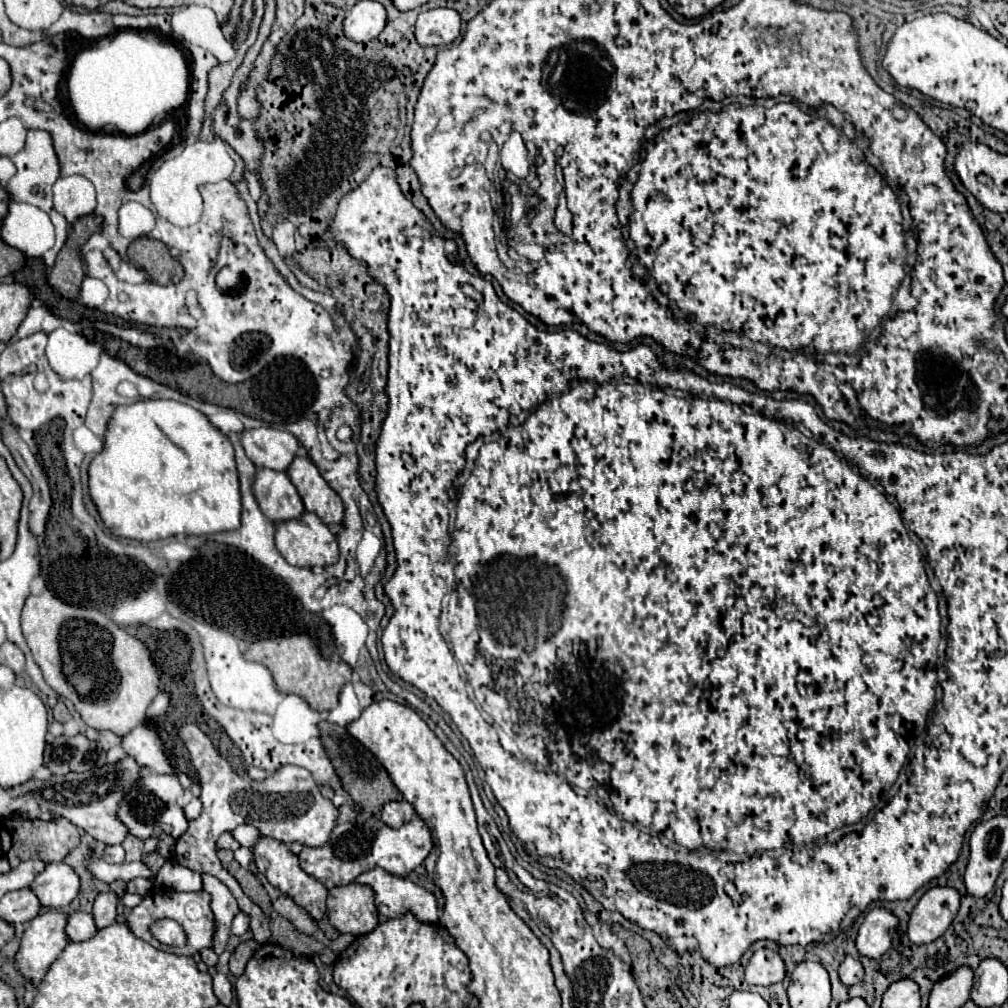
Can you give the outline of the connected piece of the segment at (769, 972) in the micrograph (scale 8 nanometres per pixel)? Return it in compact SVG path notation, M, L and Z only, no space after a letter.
M771 948L757 950L749 960L745 978L749 984L761 984L761 986L771 986L775 982L781 982L785 978L785 964L779 952Z

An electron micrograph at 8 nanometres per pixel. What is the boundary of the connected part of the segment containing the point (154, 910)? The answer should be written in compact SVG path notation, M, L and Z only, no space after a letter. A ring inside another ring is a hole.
M157 888L157 890L151 890L139 906L135 906L129 916L127 916L127 924L129 928L133 930L133 934L145 942L149 942L151 946L159 948L159 950L165 950L165 952L171 952L171 954L179 954L179 956L193 956L197 952L201 952L203 948L213 948L213 934L217 930L217 922L215 922L215 916L213 916L213 910L211 910L211 896L201 890L201 892L175 892L175 890L167 890L167 888ZM161 918L171 918L171 920L177 920L185 930L187 930L187 946L185 948L171 948L171 946L165 946L161 942L157 942L151 934L149 934L149 924L155 922L155 920L161 920Z

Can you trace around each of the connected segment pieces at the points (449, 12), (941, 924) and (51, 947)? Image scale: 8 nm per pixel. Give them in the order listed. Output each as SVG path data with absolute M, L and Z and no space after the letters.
M439 6L417 16L415 38L421 46L445 46L459 36L461 16L457 10Z
M937 886L925 892L919 900L919 904L911 912L909 920L909 938L913 944L929 944L953 922L957 916L961 904L961 896L955 888L947 886Z
M49 910L29 922L21 940L21 948L15 956L17 968L25 978L29 978L27 992L35 988L35 982L47 974L49 966L69 944L69 938L65 938L67 918L69 914L63 910Z

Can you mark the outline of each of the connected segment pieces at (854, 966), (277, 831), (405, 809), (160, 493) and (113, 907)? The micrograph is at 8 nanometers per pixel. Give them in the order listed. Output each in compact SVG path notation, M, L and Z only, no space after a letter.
M845 956L845 960L839 966L839 978L841 978L841 982L845 986L857 984L857 982L863 980L863 974L865 974L863 964L857 958L853 958L853 956Z
M183 724L179 730L179 736L185 742L185 746L191 754L191 762L197 768L199 778L201 778L203 812L195 820L189 820L189 828L175 842L171 858L177 864L183 864L195 872L211 874L211 876L219 878L231 890L231 894L237 898L239 908L245 914L249 914L255 940L259 944L263 944L271 936L269 920L263 914L263 910L241 890L239 882L221 866L221 862L217 862L217 846L215 846L217 838L223 832L233 830L243 822L249 822L255 828L259 828L263 836L281 840L285 844L295 840L305 846L323 846L331 838L331 832L337 824L339 808L335 808L333 802L321 794L317 782L313 782L313 776L305 768L283 766L275 774L267 776L263 782L255 782L251 778L237 776L231 770L229 762L213 746L209 736L205 736L195 724Z
M401 800L401 802L389 802L383 806L381 810L381 820L391 826L391 828L399 828L405 822L409 822L415 816L415 810L409 802Z
M139 400L135 404L115 408L115 414L113 414L113 418L109 422L109 428L107 428L107 434L105 434L105 448L103 448L103 452L99 452L93 458L93 462L89 466L89 490L91 490L91 498L93 498L93 502L99 510L105 526L115 536L133 538L133 540L139 540L139 542L151 542L151 540L169 538L169 536L178 538L178 534L184 537L200 537L201 534L237 530L241 526L241 492L239 492L237 464L235 464L235 458L233 458L233 446L231 446L229 438L225 434L221 434L221 430L217 430L203 412L195 410L193 406L185 406L183 402L175 402L175 400Z
M101 892L95 898L93 918L95 918L97 928L105 928L105 926L115 922L115 918L117 918L117 904L119 904L119 898L113 892Z

